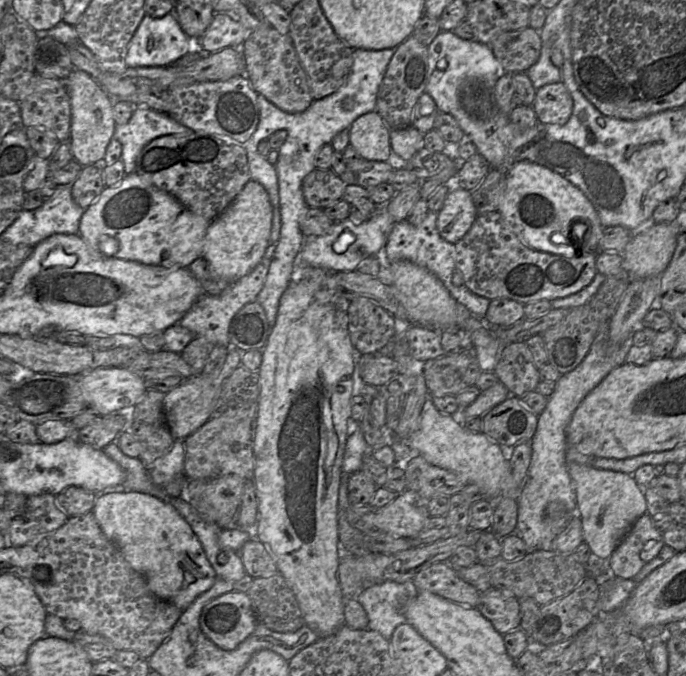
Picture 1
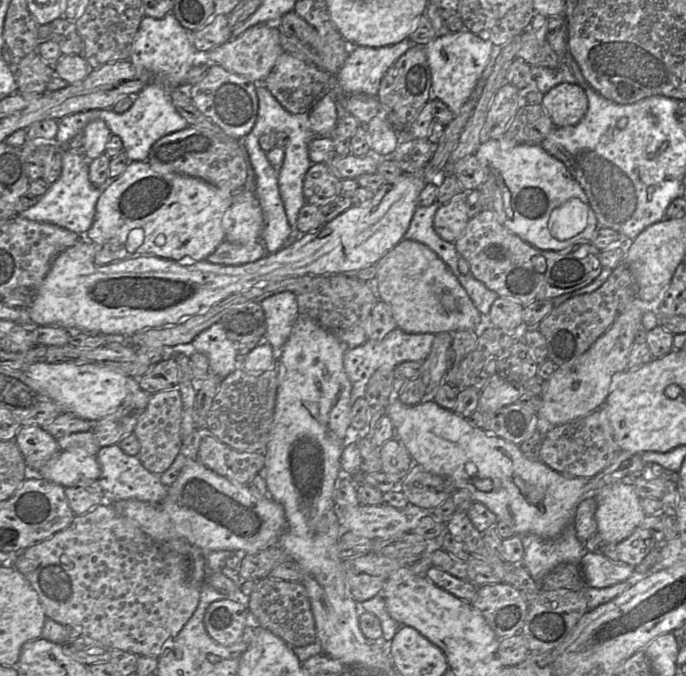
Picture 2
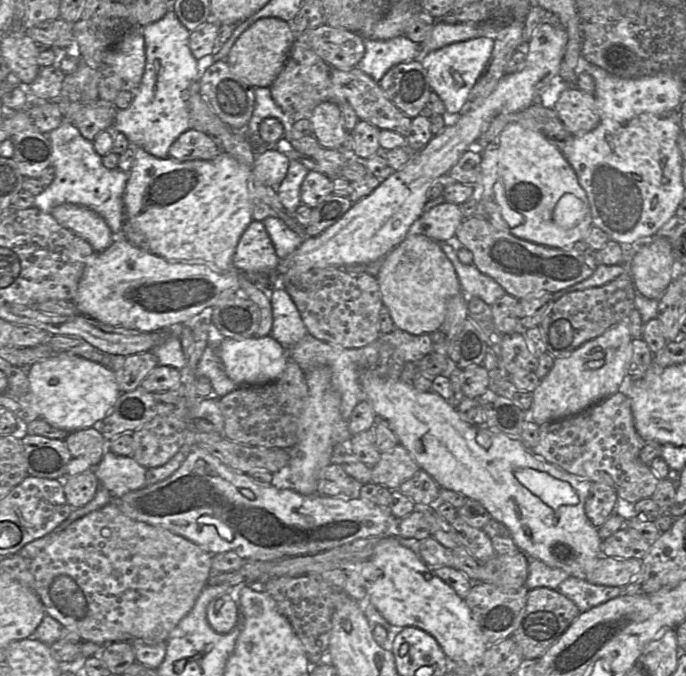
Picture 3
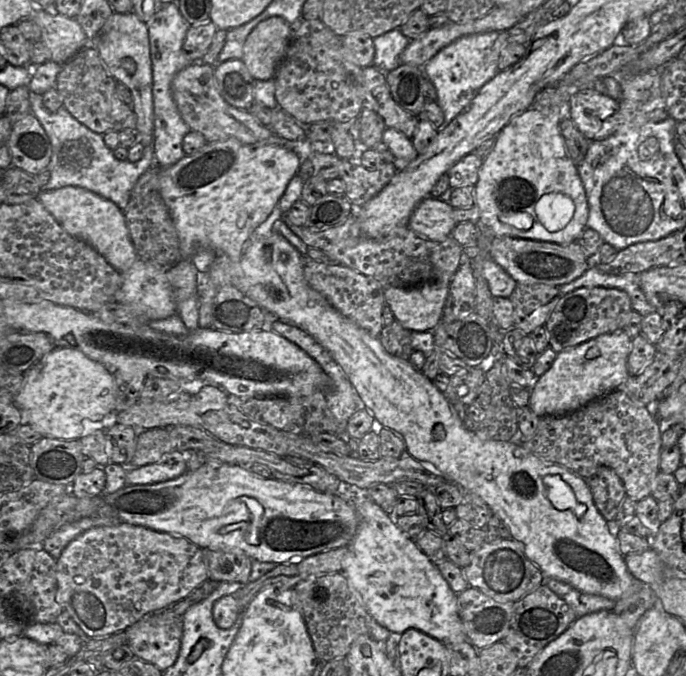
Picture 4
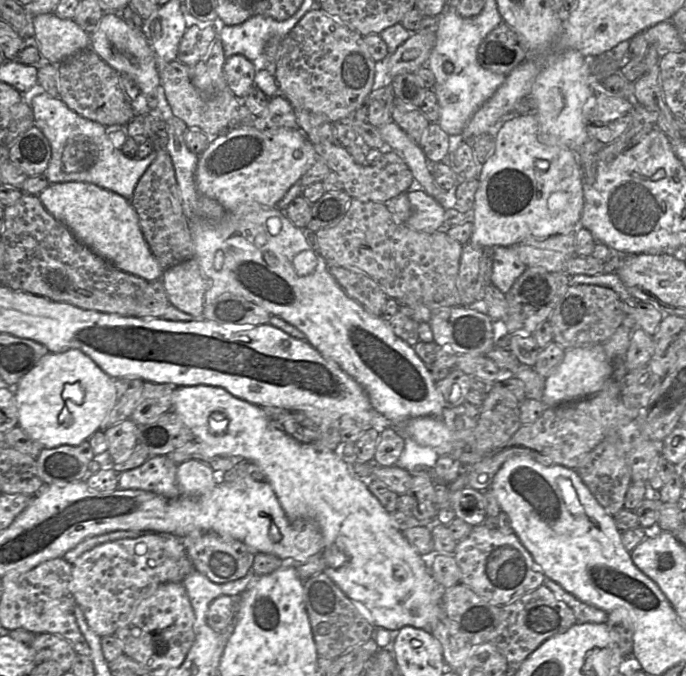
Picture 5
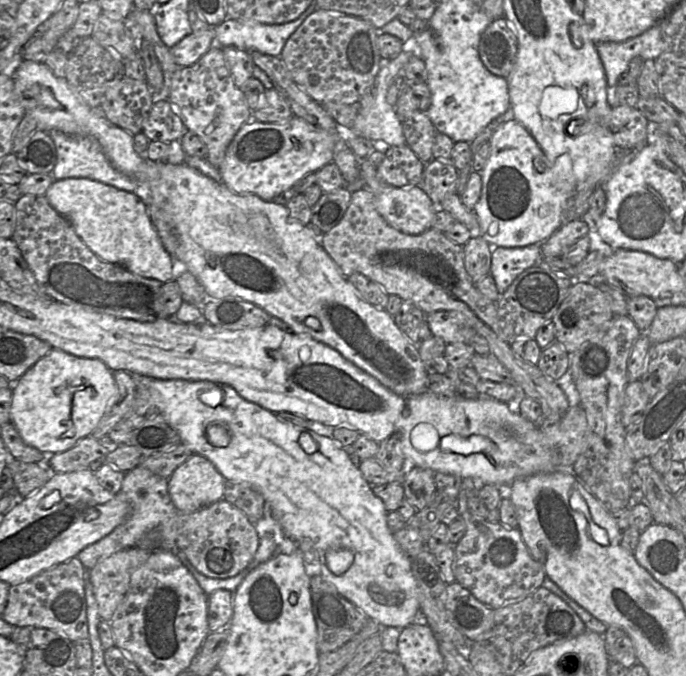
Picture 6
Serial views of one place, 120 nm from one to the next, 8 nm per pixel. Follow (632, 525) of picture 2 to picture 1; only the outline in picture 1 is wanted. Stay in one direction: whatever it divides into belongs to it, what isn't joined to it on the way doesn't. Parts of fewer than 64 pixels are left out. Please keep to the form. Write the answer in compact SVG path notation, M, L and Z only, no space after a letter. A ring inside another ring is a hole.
M567 462L567 471L574 483L583 541L589 545L594 555L609 559L634 522L647 513L644 489L632 475L622 472L596 469L576 462Z

